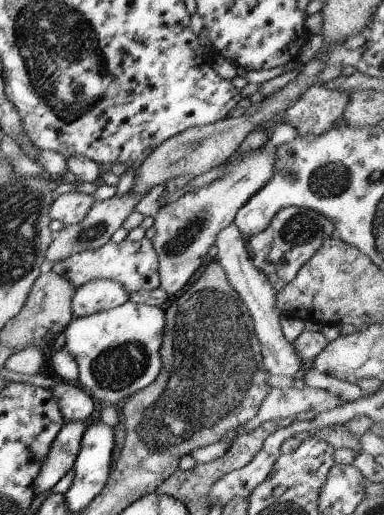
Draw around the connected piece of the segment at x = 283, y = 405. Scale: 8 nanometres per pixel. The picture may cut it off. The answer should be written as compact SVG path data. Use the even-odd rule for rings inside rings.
M309 386L302 389L272 388L263 398L259 406L257 417L264 421L279 421L289 415L296 415L300 411L312 410L316 413L335 409L340 406L342 401L327 390Z

